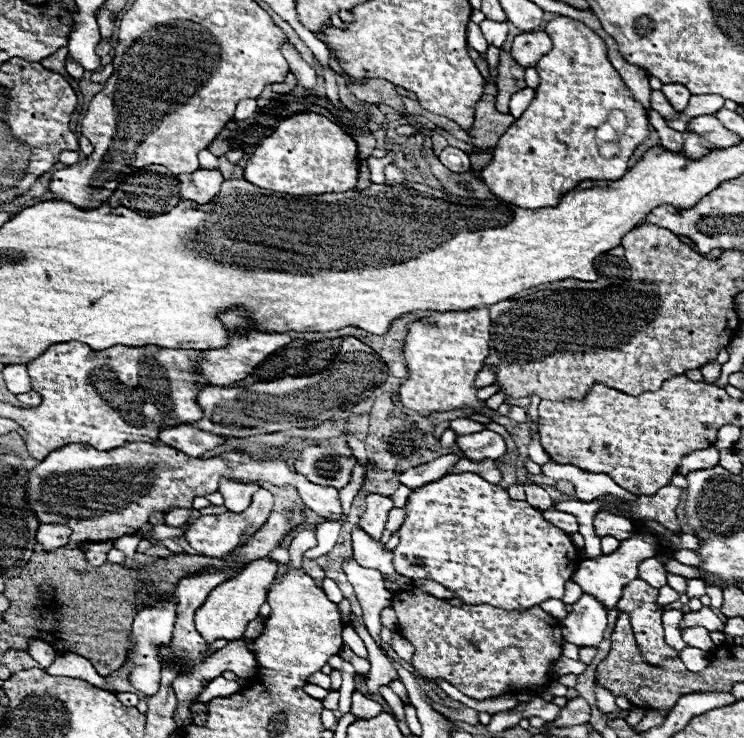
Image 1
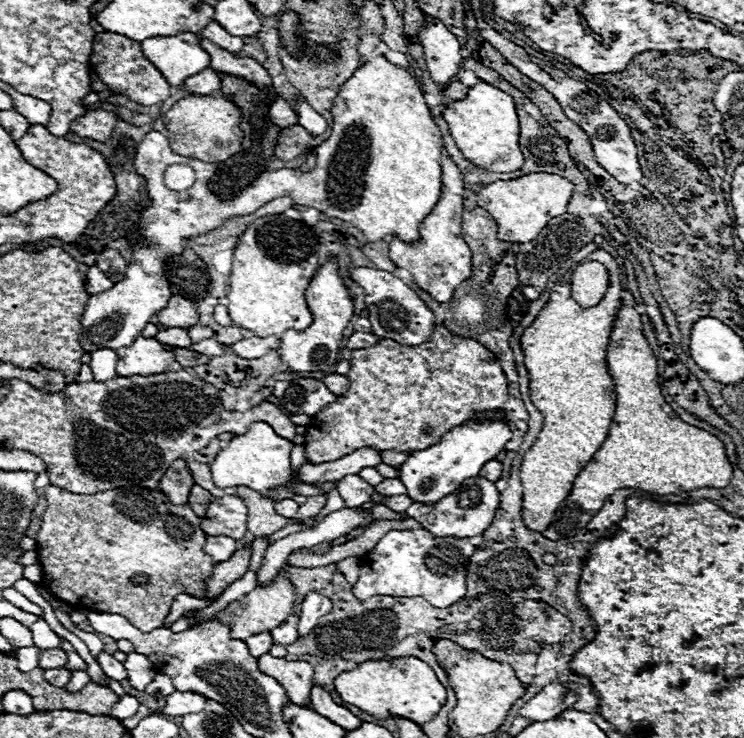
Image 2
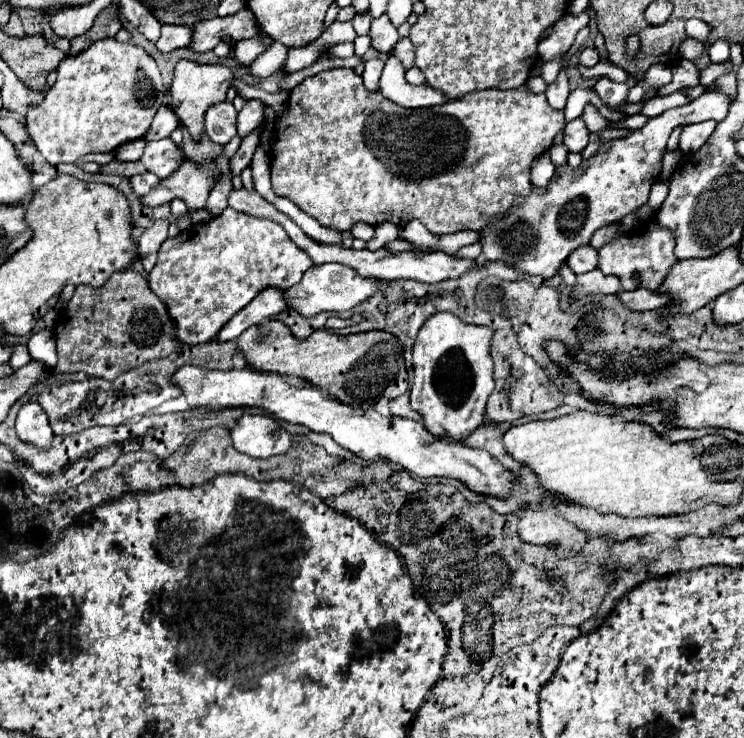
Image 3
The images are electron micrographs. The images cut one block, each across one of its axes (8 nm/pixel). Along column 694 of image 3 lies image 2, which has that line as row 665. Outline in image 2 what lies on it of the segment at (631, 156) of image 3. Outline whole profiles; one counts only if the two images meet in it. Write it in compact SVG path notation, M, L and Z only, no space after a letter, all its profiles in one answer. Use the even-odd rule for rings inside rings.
M100 652L96 660L98 660L102 672L104 672L108 678L114 678L114 680L118 680L118 682L126 678L126 670L124 670L122 662L118 662L114 656L110 656L110 654L106 654L106 652Z

